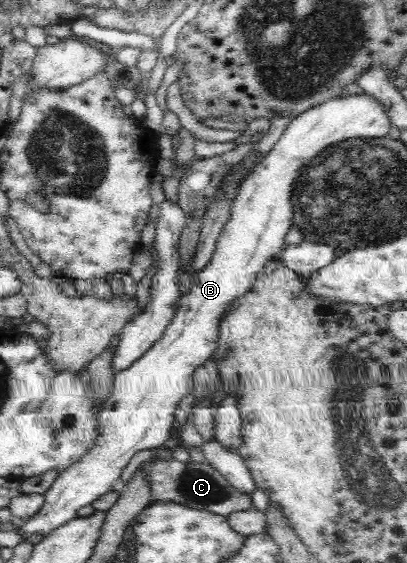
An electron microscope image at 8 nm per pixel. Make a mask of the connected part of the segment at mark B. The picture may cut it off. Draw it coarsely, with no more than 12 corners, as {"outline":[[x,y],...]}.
{"outline":[[365,91],[290,120],[163,336],[114,374],[95,446],[17,527],[46,538],[163,447],[218,322],[286,245],[300,168],[385,137]]}

